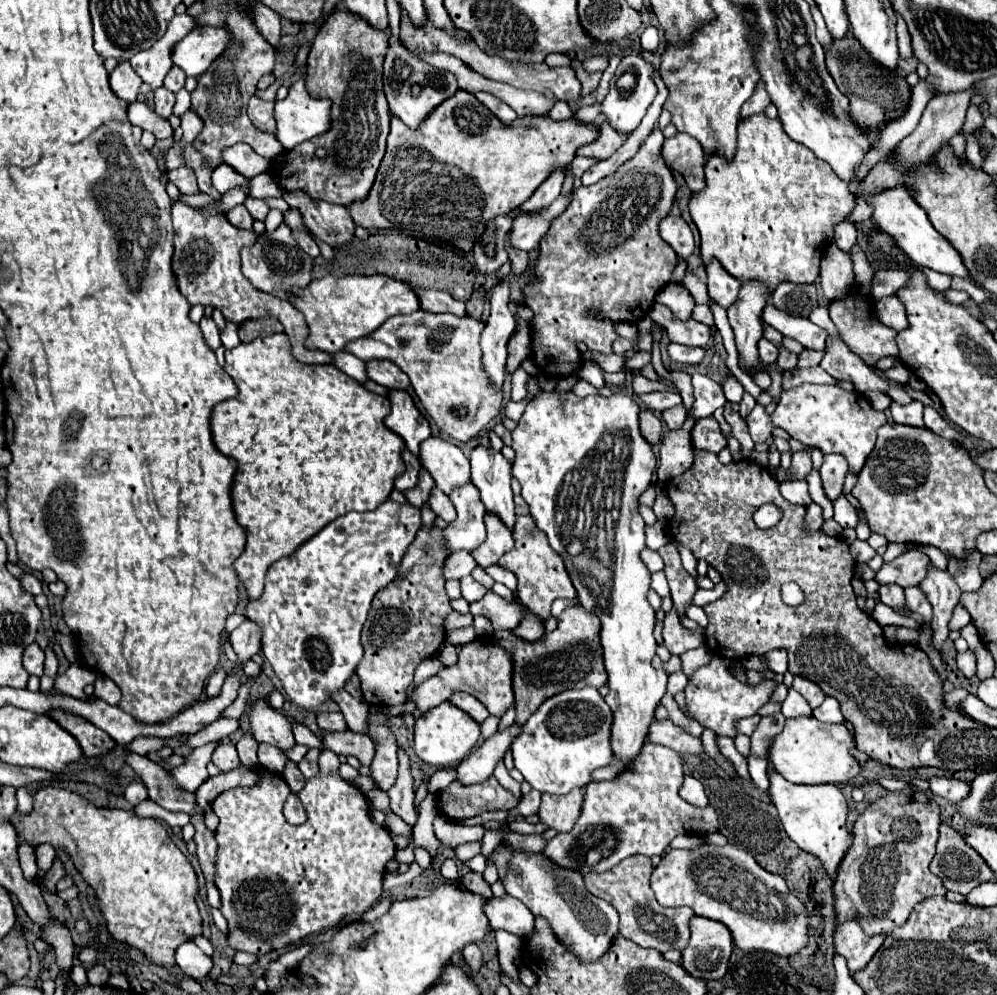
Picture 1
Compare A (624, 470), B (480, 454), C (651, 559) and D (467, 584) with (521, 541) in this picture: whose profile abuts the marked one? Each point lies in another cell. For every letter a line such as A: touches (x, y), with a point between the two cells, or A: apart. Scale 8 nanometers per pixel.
A: touches (555, 552)
B: touches (514, 521)
C: apart
D: apart

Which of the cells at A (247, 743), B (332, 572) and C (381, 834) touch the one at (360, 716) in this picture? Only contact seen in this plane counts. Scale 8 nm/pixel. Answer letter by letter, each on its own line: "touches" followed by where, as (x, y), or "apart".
A: apart
B: touches (335, 692)
C: apart

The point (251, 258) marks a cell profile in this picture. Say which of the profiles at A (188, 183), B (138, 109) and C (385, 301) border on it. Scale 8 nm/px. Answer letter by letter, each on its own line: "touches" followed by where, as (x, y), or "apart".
A: apart
B: apart
C: touches (299, 287)

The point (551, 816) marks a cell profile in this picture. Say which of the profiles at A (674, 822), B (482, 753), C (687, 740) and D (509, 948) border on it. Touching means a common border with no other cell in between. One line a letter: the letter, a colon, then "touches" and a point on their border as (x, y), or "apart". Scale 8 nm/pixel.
A: touches (579, 815)
B: apart
C: apart
D: apart

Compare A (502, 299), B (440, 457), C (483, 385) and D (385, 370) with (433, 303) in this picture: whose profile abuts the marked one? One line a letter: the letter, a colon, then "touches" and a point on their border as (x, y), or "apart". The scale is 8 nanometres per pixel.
A: apart
B: apart
C: touches (443, 312)
D: apart

